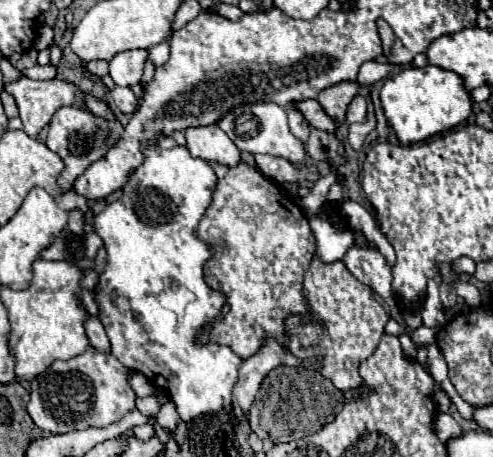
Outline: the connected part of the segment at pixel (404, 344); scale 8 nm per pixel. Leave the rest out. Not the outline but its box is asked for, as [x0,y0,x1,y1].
[399,334,417,360]

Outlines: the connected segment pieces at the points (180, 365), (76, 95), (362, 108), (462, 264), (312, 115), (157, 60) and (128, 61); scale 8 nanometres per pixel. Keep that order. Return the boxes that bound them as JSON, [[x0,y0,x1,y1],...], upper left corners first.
[[95,146,241,422],[5,76,87,138],[347,96,367,124],[453,258,475,276],[293,100,337,132],[149,42,169,66],[109,50,147,86]]

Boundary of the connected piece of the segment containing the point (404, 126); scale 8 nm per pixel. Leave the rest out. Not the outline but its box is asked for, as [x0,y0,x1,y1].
[381,64,473,144]

